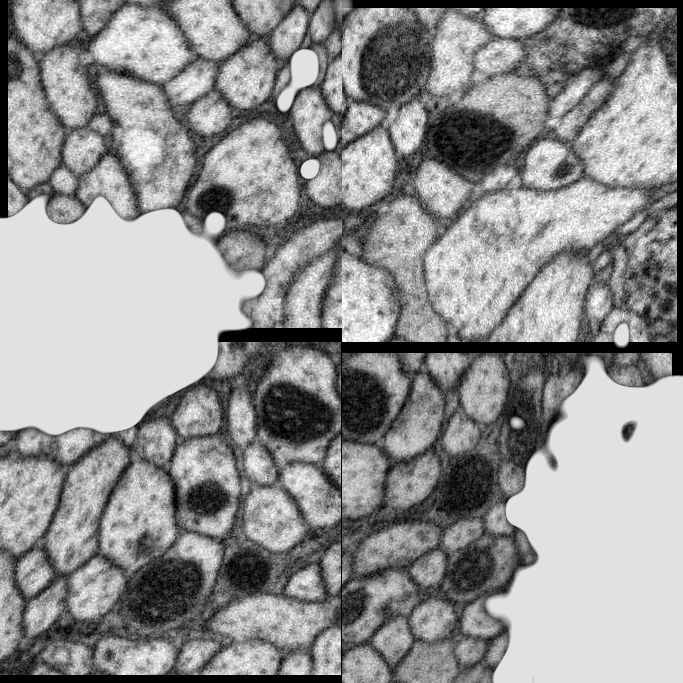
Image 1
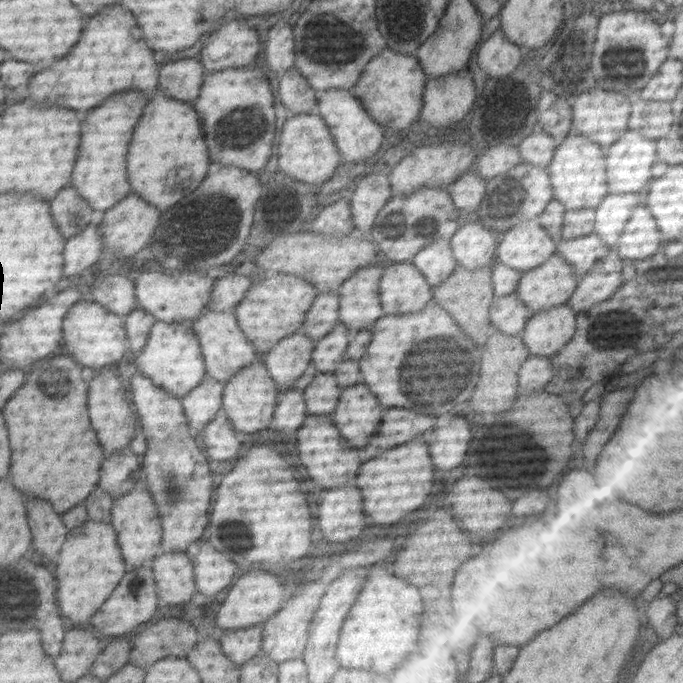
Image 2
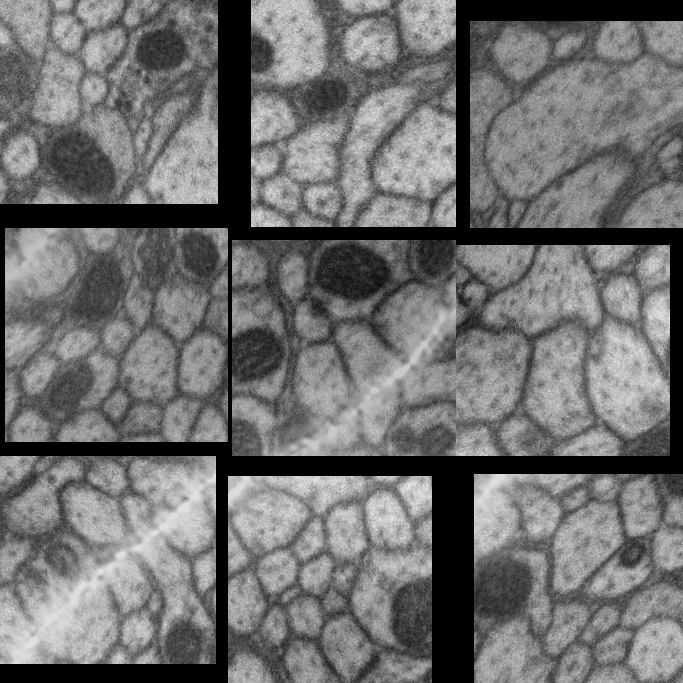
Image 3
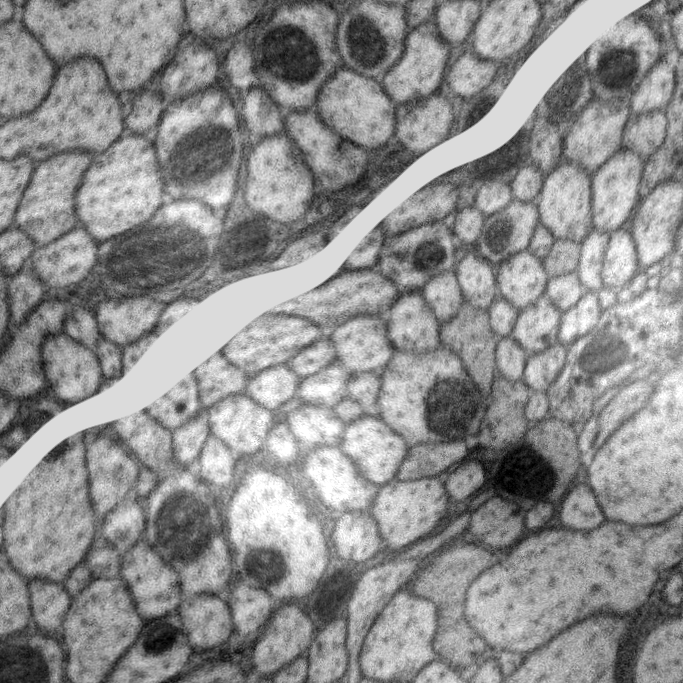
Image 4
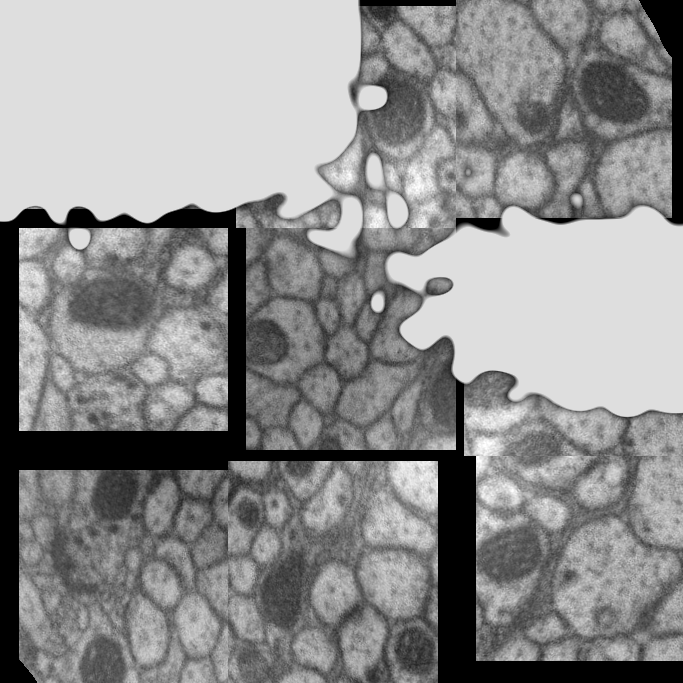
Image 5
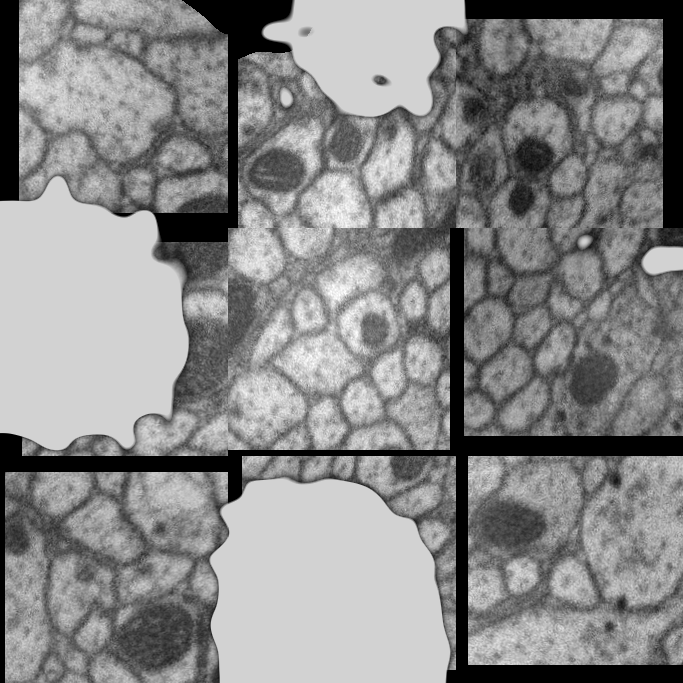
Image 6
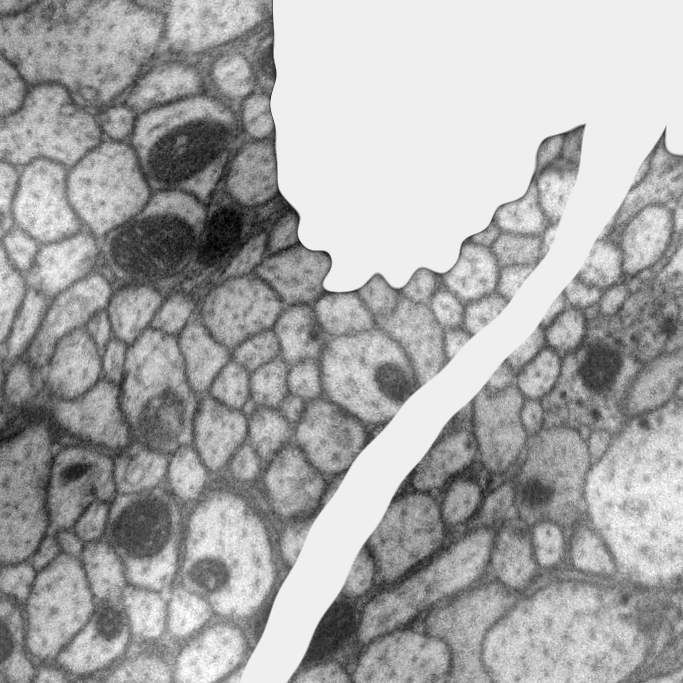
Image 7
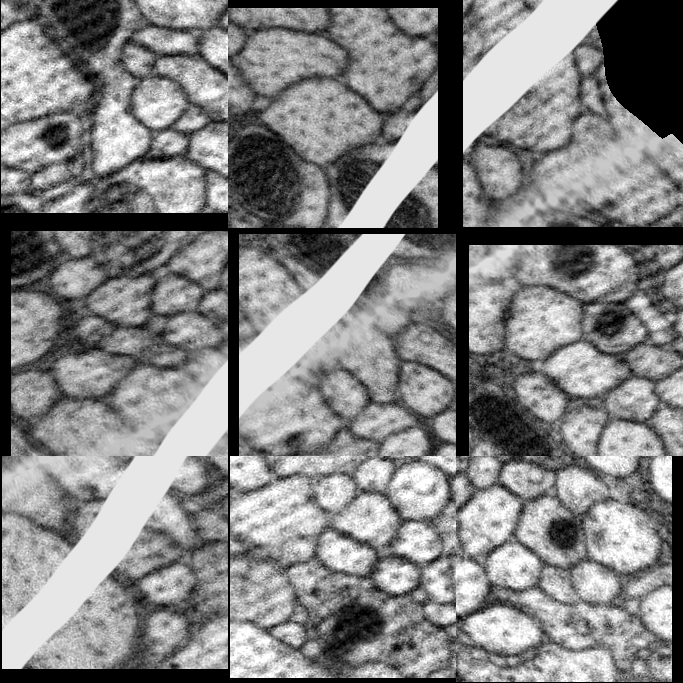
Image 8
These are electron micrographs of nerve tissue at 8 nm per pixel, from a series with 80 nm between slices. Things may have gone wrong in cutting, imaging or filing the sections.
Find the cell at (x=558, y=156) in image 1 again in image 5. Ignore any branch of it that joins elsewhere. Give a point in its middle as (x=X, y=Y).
(x=26, y=281)

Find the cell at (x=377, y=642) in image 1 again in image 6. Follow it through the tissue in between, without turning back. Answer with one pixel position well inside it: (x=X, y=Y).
(x=389, y=375)

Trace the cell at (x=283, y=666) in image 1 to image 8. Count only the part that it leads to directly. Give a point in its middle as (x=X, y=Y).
(x=218, y=307)

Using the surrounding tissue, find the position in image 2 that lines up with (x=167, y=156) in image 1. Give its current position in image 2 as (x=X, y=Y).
(x=189, y=478)

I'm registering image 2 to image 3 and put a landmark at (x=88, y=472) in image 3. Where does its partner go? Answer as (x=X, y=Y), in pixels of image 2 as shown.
(x=99, y=294)

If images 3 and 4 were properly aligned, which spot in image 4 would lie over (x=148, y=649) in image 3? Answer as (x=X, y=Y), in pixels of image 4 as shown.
(x=138, y=535)

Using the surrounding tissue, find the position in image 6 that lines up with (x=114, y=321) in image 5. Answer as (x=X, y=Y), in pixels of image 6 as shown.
(x=513, y=505)

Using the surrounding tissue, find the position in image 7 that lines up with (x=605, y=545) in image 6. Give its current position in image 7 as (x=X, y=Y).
(x=611, y=510)

